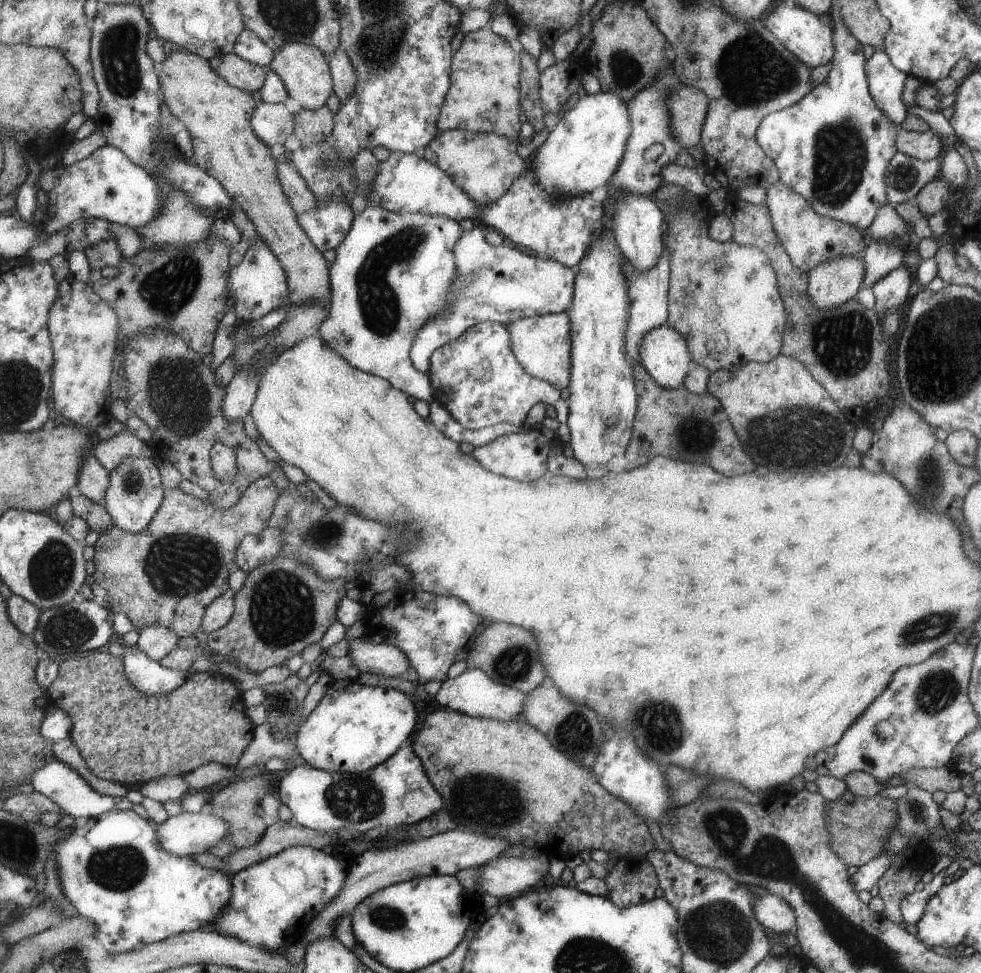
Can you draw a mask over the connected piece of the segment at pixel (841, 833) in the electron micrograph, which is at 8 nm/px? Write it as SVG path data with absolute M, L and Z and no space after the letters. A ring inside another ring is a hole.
M846 789L837 800L826 801L825 804L828 832L832 837L829 848L847 866L859 867L873 860L873 856L881 856L881 852L885 852L885 844L889 844L889 836L897 832L900 812L897 800L893 798L878 793L872 798L863 798Z

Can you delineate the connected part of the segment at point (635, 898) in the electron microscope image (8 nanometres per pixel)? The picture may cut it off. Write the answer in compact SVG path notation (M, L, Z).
M608 854L609 872L602 882L607 884L607 897L619 907L637 905L654 898L658 887L653 866L641 856L613 856Z

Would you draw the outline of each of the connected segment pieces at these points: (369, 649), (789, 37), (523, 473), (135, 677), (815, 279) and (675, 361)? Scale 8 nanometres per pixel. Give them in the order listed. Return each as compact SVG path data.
M369 634L352 640L348 644L349 662L359 673L381 674L385 677L405 676L408 658L403 652L386 642L373 644Z
M782 2L769 10L769 14L765 14L765 28L811 70L830 62L835 55L832 44L833 28L822 24L820 17L821 15L809 12L801 6Z
M540 424L526 426L523 430L499 436L481 447L475 447L469 456L481 462L484 470L522 482L531 482L546 474L548 453L551 448L561 447L555 431L542 428Z
M138 645L125 646L126 673L129 680L146 695L167 694L183 684L188 672L163 668Z
M839 256L817 264L808 274L808 296L817 308L833 308L855 297L864 283L865 264L860 256Z
M664 323L641 340L639 363L662 388L681 387L691 368L687 341Z

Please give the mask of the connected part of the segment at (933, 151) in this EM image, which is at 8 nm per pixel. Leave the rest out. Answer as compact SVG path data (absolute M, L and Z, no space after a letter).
M897 130L896 151L919 161L927 161L939 158L943 152L941 140L931 130L923 133Z

